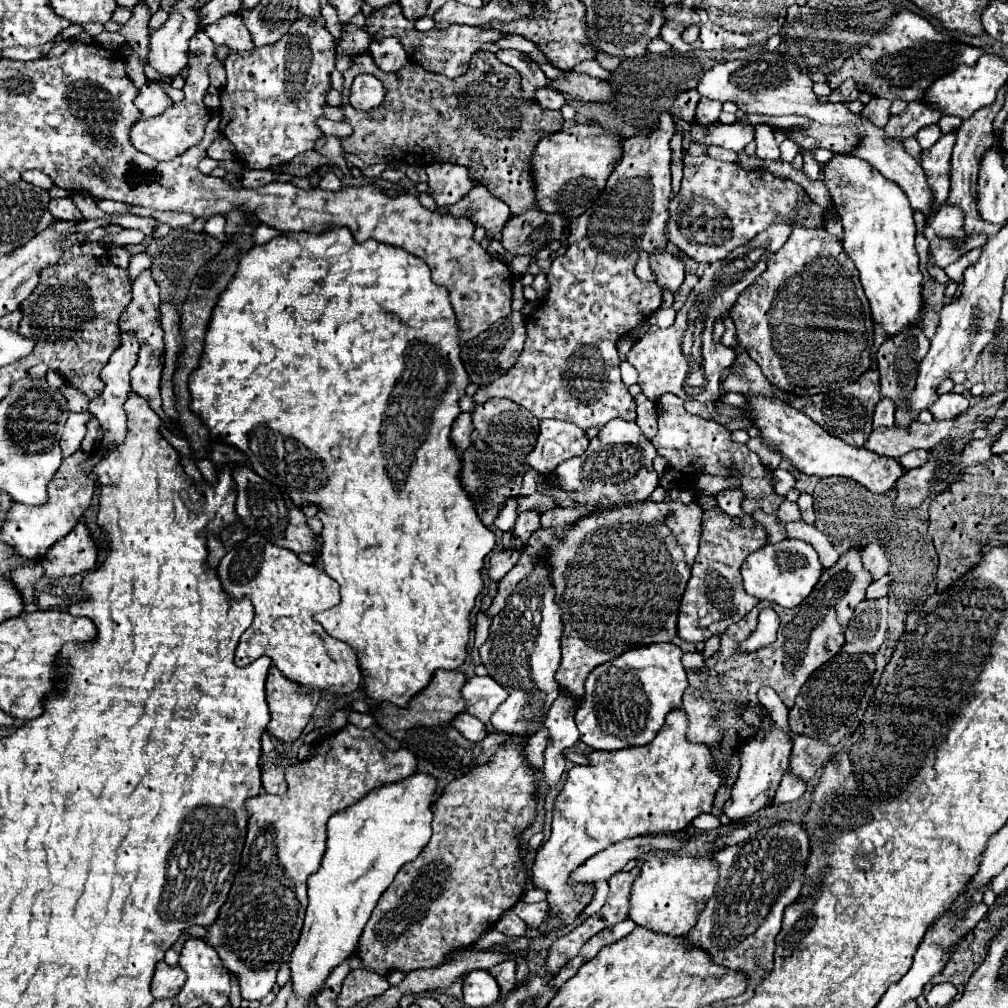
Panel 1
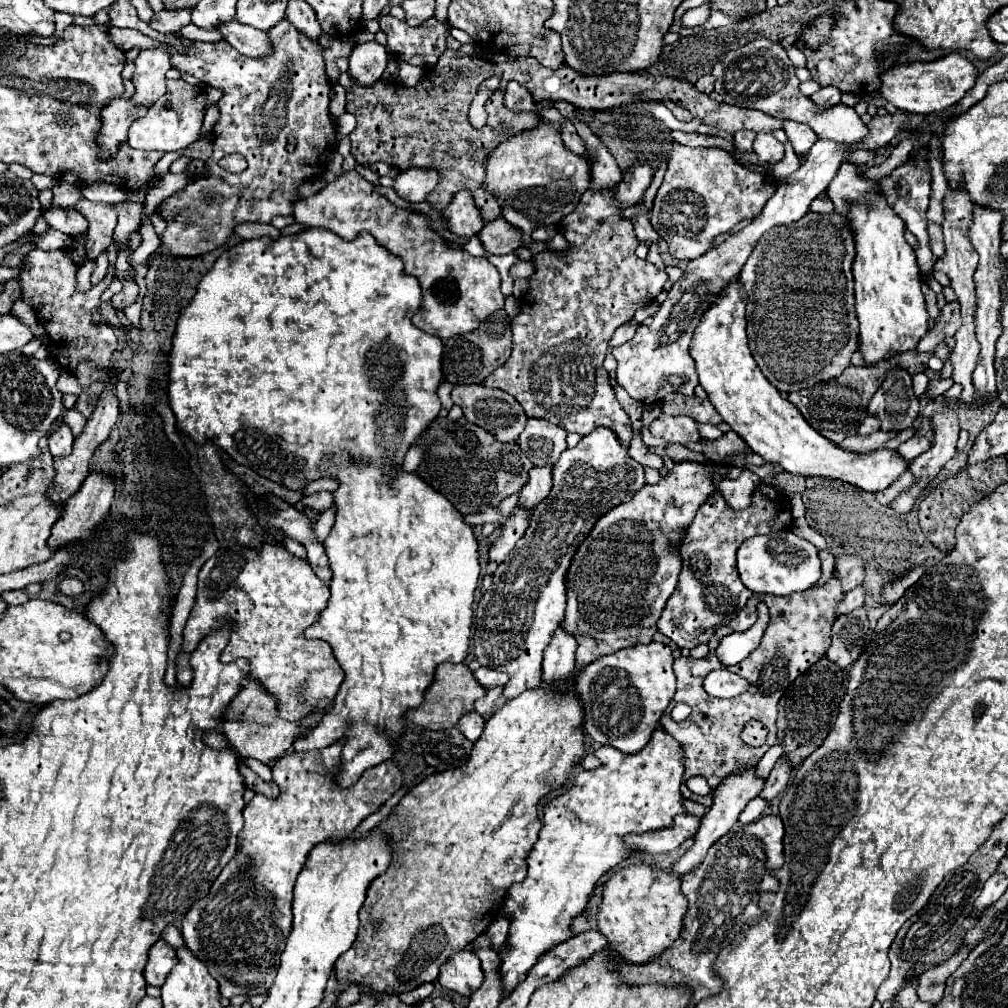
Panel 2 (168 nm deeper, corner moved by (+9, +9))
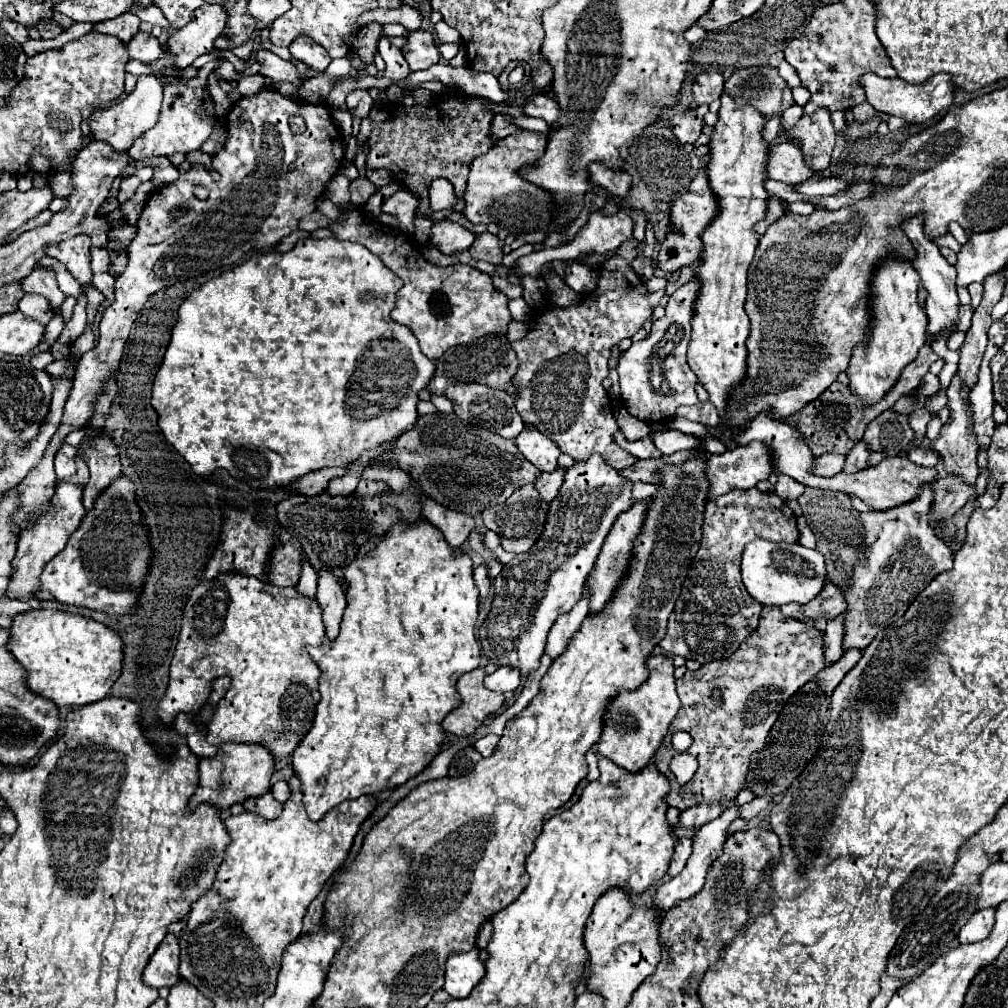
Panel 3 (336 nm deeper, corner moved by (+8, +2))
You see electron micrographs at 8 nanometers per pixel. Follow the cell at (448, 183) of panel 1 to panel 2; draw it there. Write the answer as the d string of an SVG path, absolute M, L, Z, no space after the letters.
M410 168L396 176L392 188L406 202L422 202L426 198L426 194L430 194L434 190L438 180L440 180L438 172Z

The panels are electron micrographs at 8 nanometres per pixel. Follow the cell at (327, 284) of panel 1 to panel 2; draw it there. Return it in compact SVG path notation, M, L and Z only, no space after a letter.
M306 228L292 236L282 236L278 240L272 238L258 238L258 240L246 240L228 252L224 252L214 268L202 276L202 280L196 286L194 298L188 302L186 308L180 310L180 318L176 324L176 332L172 338L172 348L168 354L168 400L170 408L176 416L176 428L192 438L196 444L204 444L206 440L216 438L216 446L222 448L234 462L248 466L260 474L264 474L268 480L274 480L290 490L300 490L308 482L320 478L320 476L334 476L340 482L340 488L334 492L334 504L338 506L336 524L330 532L330 536L324 542L330 568L332 568L332 582L330 582L330 600L328 606L322 610L322 616L314 628L304 630L304 636L326 640L334 652L334 658L338 660L340 668L346 674L346 680L342 682L334 708L324 714L320 724L310 728L308 732L300 734L294 742L294 750L320 750L326 746L332 746L338 740L346 740L342 746L340 756L340 770L334 772L334 780L348 788L362 776L364 770L378 766L380 762L386 762L392 758L392 754L398 750L400 736L406 728L404 714L410 708L418 708L424 702L424 694L428 686L434 682L436 666L442 662L464 662L470 654L470 626L472 626L472 604L474 604L474 590L478 586L480 578L480 564L478 564L478 540L472 532L472 528L464 522L462 514L444 498L438 496L432 488L426 488L422 484L422 478L418 474L402 472L402 460L408 448L422 436L426 430L426 424L434 420L440 412L440 400L436 396L436 388L442 384L442 370L440 370L440 356L442 356L442 340L436 336L430 336L416 328L410 318L420 308L420 284L416 278L406 276L402 272L402 262L398 256L392 256L382 246L376 244L376 240L368 232L360 232L354 240L346 242L334 232L326 228Z

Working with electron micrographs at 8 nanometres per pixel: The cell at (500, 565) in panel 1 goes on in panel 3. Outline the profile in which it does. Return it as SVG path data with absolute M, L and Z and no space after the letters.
M525 485L525 487L519 487L507 499L507 503L503 503L495 509L483 511L483 523L485 523L487 529L493 529L499 535L501 547L505 551L525 553L539 539L539 535L543 533L543 525L545 525L545 519L547 519L547 509L549 509L549 505L539 497L537 489L533 485Z

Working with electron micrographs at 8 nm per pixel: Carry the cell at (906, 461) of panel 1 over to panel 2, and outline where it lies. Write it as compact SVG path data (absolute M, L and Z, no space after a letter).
M912 436L904 444L900 444L898 454L902 458L906 458L906 460L914 460L914 458L918 458L920 454L924 454L928 450L930 450L930 440L928 438L924 438L924 436Z

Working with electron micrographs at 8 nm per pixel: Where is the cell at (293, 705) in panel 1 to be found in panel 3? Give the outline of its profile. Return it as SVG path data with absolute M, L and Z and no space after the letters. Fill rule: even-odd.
M223 743L213 759L199 761L199 787L191 797L191 807L201 801L209 801L219 811L229 809L233 803L241 803L247 797L265 795L271 789L271 777L275 773L275 757L261 743ZM213 767L213 769L211 769ZM217 771L219 773L213 773Z

